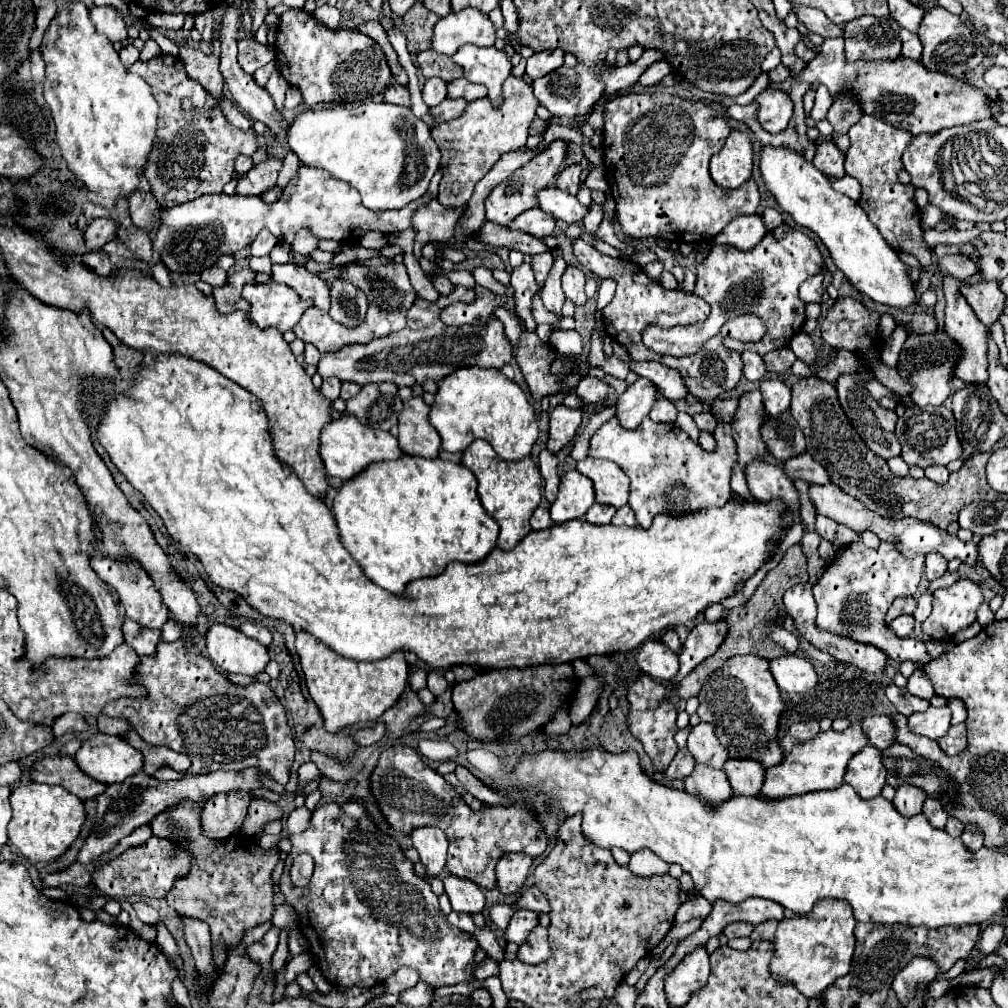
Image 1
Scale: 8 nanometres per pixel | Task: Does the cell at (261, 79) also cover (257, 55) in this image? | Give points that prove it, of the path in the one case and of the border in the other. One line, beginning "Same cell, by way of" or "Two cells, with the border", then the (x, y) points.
Two cells, with the border (252, 75), (259, 68), (261, 68), (261, 66), (265, 66), (268, 63), (275, 61)

